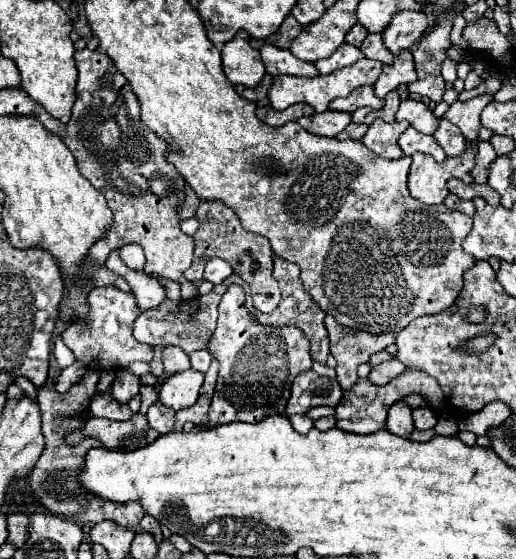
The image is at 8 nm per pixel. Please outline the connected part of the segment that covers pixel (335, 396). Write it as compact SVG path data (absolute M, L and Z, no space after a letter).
M314 370L300 372L300 376L292 384L292 396L286 406L286 416L306 414L314 406L338 406L342 398L342 388L338 388L336 380L328 380L318 376Z

